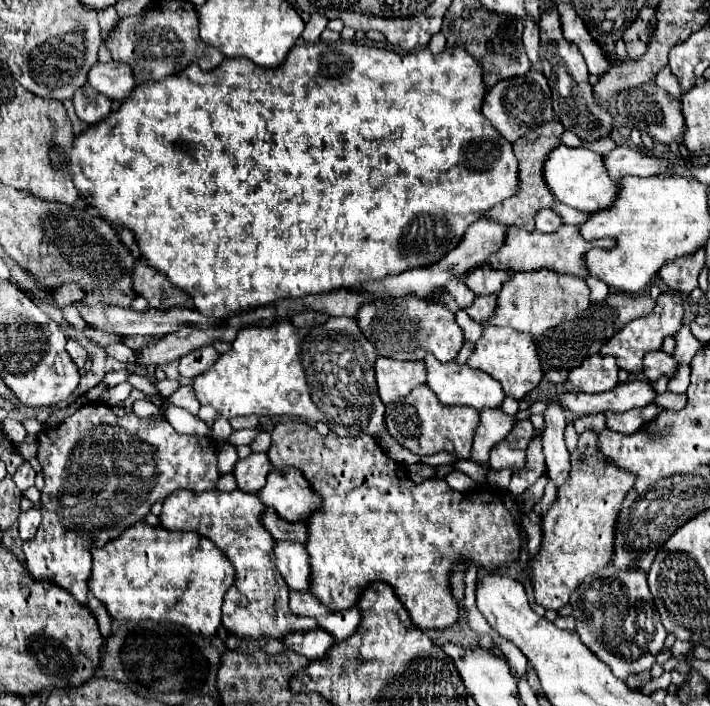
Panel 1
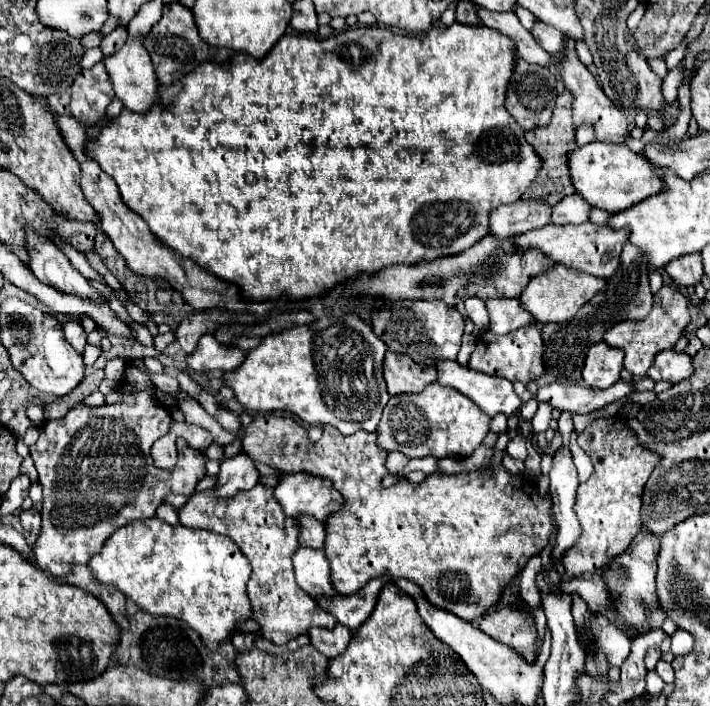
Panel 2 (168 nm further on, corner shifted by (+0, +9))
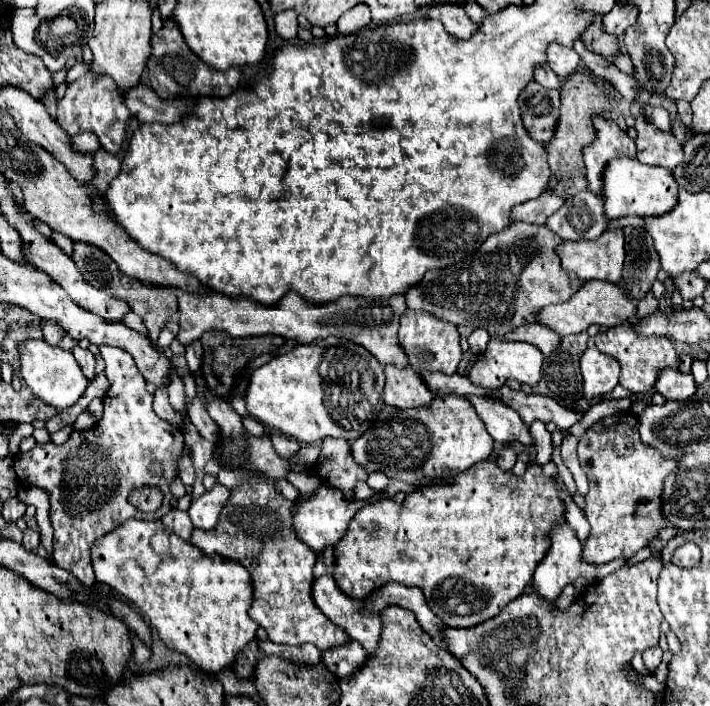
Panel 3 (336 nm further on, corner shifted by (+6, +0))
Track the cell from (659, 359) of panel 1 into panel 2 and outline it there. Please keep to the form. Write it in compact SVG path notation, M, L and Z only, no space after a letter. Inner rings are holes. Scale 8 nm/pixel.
M674 349L658 353L648 377L654 381L670 381L672 385L684 381L692 373L692 357L686 353L676 353Z

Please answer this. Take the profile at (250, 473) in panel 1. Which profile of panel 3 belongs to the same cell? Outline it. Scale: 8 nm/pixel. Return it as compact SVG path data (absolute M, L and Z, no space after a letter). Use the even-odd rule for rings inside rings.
M216 484L210 492L204 492L200 498L196 498L188 510L190 520L196 528L212 530L216 526L216 520L220 516L220 510L226 506L230 498L230 490L222 484Z

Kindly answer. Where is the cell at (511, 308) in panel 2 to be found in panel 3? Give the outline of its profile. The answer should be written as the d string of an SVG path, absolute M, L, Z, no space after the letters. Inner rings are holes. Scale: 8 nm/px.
M526 322L518 328L514 328L510 334L510 340L520 340L520 342L528 342L528 344L534 344L542 354L550 354L558 342L560 342L560 336L552 330L548 330L546 326L538 324L538 322Z

